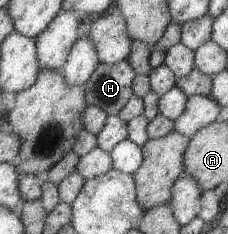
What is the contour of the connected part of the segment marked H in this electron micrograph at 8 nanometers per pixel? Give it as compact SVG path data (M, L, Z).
M126 60L119 64L100 63L85 85L88 106L118 115L135 94L136 69Z

